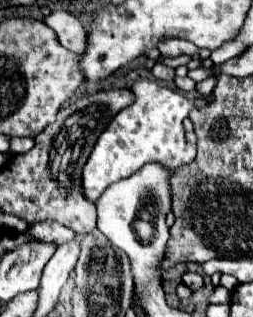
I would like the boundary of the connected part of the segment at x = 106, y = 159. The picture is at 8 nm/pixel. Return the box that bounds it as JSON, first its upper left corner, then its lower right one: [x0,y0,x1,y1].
[83,80,207,202]

